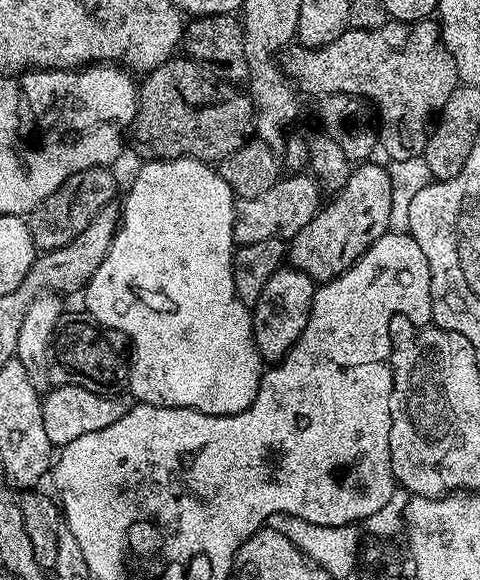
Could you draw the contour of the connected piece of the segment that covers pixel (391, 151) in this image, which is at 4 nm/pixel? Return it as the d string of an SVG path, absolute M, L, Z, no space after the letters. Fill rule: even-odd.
M386 21L380 28L373 30L346 29L338 40L330 40L330 44L319 46L313 50L299 44L289 44L278 54L278 63L284 76L297 91L305 90L308 94L323 96L329 94L352 94L354 97L367 100L380 113L378 122L378 146L384 149L388 160L410 160L423 155L430 127L440 110L450 100L450 92L460 82L460 73L444 47L440 37L440 28L435 21L398 22Z

